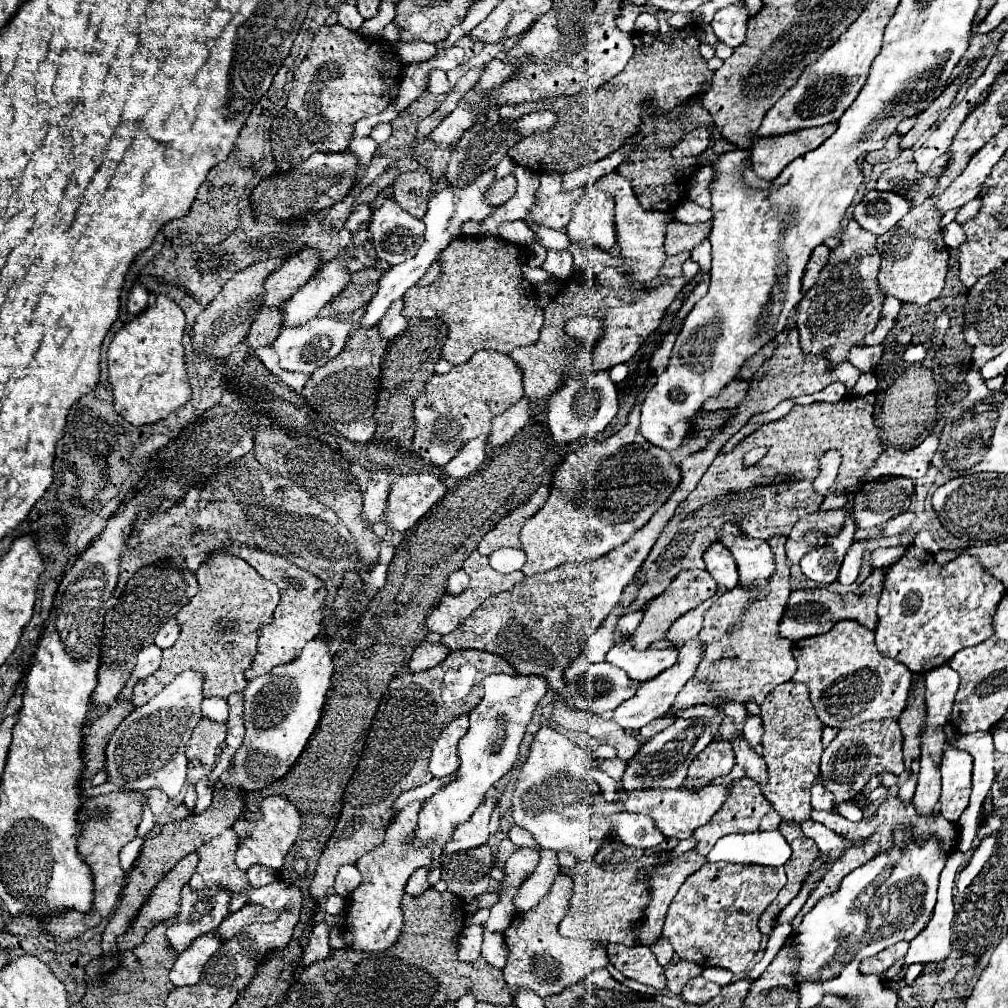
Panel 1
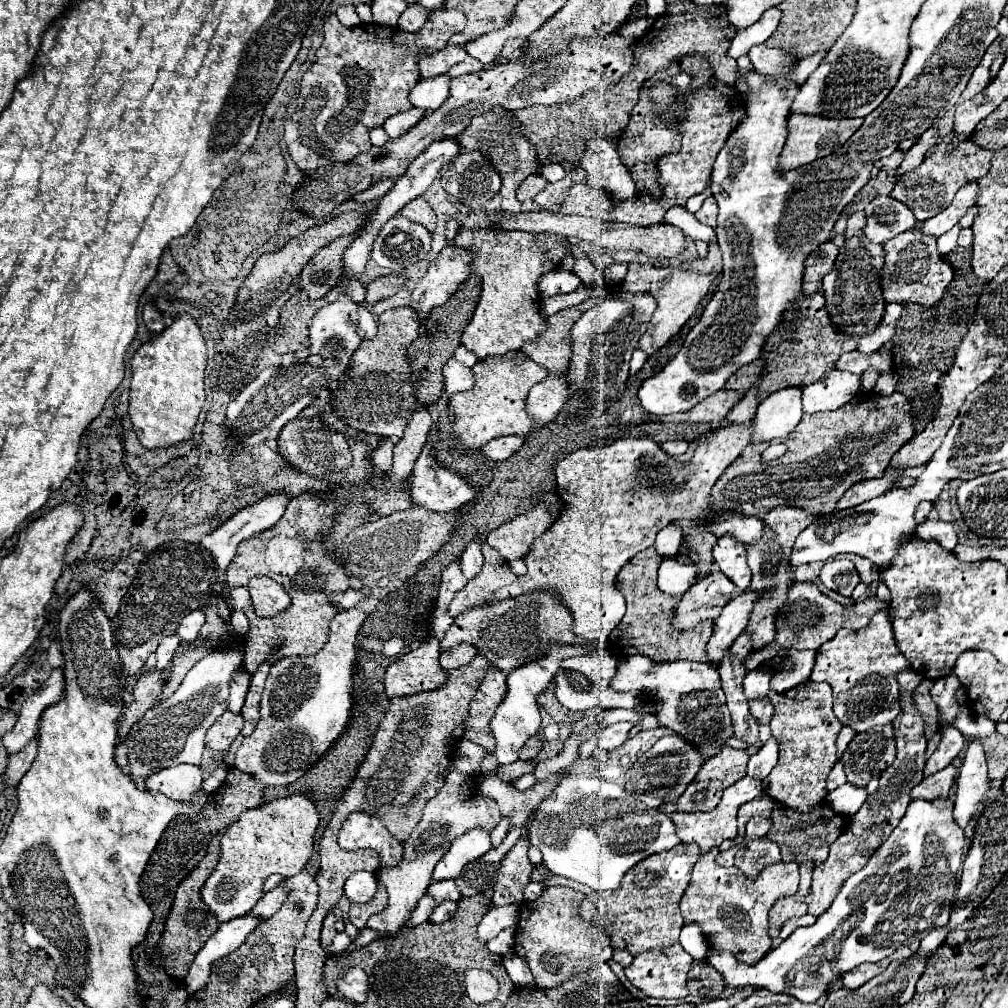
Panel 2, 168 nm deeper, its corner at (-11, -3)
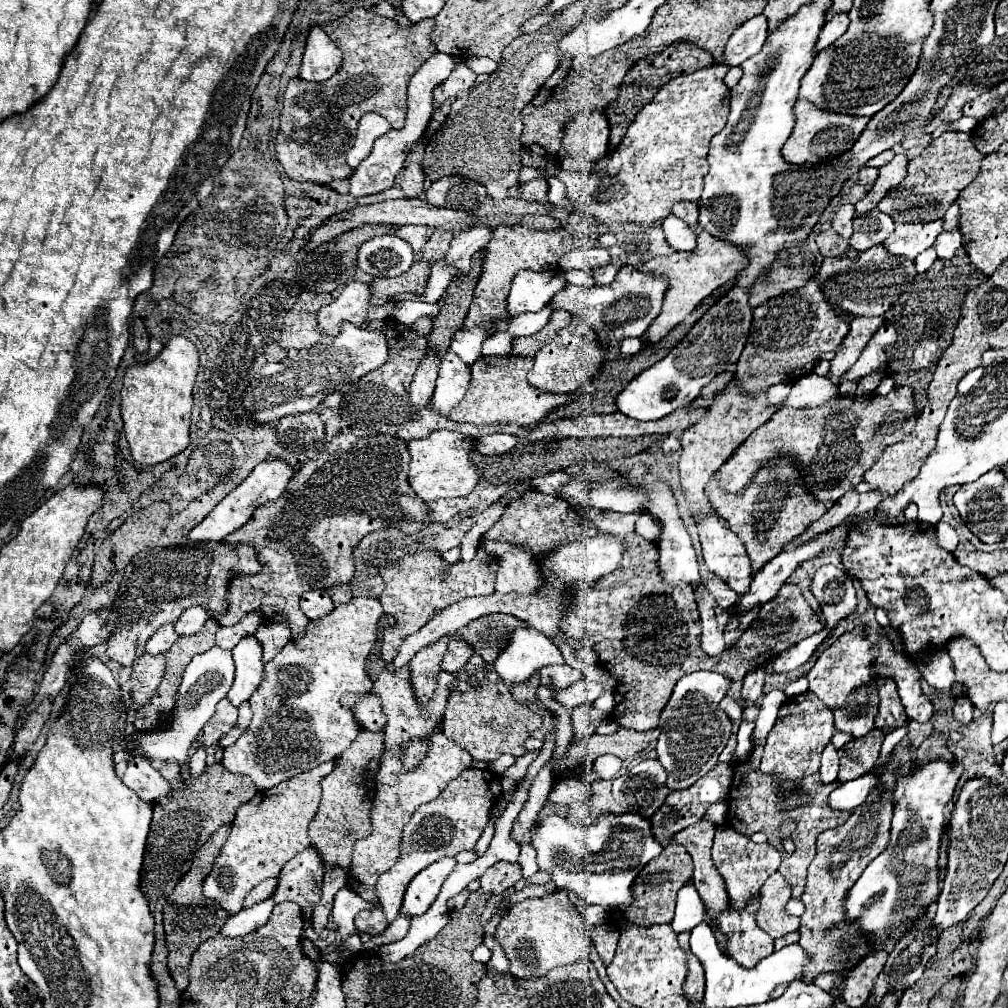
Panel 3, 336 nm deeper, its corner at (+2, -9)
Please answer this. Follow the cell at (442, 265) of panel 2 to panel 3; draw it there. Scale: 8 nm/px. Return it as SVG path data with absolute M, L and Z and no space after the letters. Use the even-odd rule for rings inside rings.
M476 225L472 229L462 231L460 235L456 235L452 239L450 253L448 253L448 257L444 261L456 265L458 273L470 269L474 253L478 253L482 247L488 245L488 241L492 239L492 233L494 233L494 227L488 229L486 225Z

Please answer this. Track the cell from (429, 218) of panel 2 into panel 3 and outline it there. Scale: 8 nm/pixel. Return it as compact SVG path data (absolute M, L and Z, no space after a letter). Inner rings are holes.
M404 225L396 229L396 235L400 239L404 239L406 243L410 243L410 247L414 249L414 253L420 253L422 247L426 245L426 241L430 239L434 229L428 229L424 225Z

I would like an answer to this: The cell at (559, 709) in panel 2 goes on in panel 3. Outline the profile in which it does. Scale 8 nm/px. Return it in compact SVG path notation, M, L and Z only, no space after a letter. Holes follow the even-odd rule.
M534 673L528 681L512 685L512 687L510 687L510 693L512 693L512 697L514 697L518 703L530 705L530 703L534 703L534 701L538 699L538 697L536 697L538 685L540 685L540 677L538 677L538 673Z

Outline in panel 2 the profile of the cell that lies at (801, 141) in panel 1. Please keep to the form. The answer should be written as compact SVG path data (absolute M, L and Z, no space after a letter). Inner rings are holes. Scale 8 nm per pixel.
M791 115L787 121L787 141L783 145L783 151L779 155L779 167L781 171L791 171L797 169L801 165L813 163L819 157L831 155L833 151L837 151L863 123L863 119L823 119L823 117L815 117L815 115Z

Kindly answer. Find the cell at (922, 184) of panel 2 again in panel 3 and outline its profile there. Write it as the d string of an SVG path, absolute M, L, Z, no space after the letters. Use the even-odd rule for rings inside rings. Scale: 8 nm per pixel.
M944 133L908 163L904 181L888 191L876 209L888 213L896 223L926 223L942 219L958 193L974 181L982 159L984 153L976 149L970 133Z

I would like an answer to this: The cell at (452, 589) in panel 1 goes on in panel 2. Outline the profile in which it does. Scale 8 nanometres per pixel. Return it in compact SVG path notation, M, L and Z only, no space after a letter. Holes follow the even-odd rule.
M475 539L473 543L469 543L469 547L465 549L465 553L461 555L461 571L465 575L467 581L475 579L481 573L481 565L483 565L483 555L481 555L481 541Z

